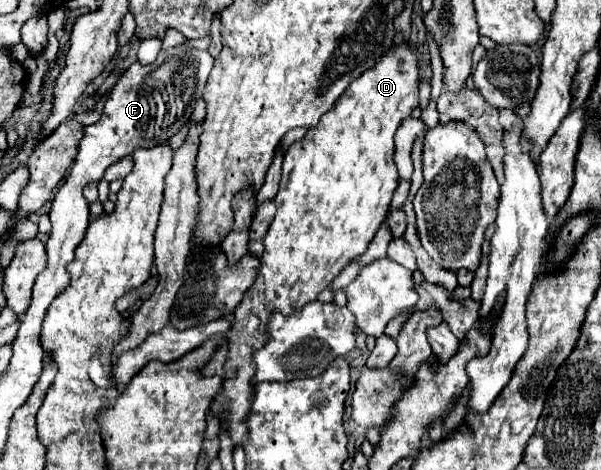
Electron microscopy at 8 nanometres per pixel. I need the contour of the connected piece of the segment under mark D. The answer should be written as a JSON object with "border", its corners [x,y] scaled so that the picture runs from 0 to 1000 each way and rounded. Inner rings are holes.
{"border":[[[664,89],[654,94],[627,132],[624,145],[614,145],[611,153],[604,153],[604,162],[597,162],[597,170],[584,174],[584,187],[577,187],[577,196],[571,196],[571,204],[564,204],[564,213],[557,213],[557,230],[551,230],[551,238],[544,238],[544,247],[537,247],[537,255],[531,255],[531,264],[517,277],[511,277],[511,285],[488,302],[474,332],[471,332],[471,370],[468,370],[468,400],[464,400],[464,417],[458,430],[461,438],[461,455],[458,468],[451,472],[441,506],[438,506],[438,540],[434,540],[434,566],[431,566],[431,583],[421,600],[421,609],[411,617],[411,626],[404,630],[404,638],[398,643],[398,651],[391,655],[388,672],[391,685],[384,689],[384,702],[378,711],[378,783],[394,783],[391,800],[374,809],[368,830],[358,843],[358,855],[364,860],[351,860],[351,877],[371,885],[374,872],[381,877],[381,923],[388,945],[404,945],[404,936],[411,932],[411,911],[408,911],[408,885],[414,881],[418,855],[414,843],[421,838],[421,821],[418,821],[418,796],[421,796],[421,774],[418,774],[418,749],[424,740],[434,740],[444,723],[441,715],[441,685],[444,672],[454,660],[464,660],[471,668],[484,668],[491,660],[498,660],[504,647],[517,643],[527,634],[527,626],[541,613],[547,613],[551,596],[597,540],[604,540],[614,523],[614,515],[621,511],[627,485],[634,481],[654,409],[661,400],[664,387],[664,370],[661,370],[661,353],[654,340],[657,328],[657,302],[654,289],[661,281],[661,272],[667,268],[667,260],[674,251],[684,247],[684,238],[694,230],[697,213],[697,174],[700,174],[700,145],[697,145],[697,123],[691,115],[691,106],[684,106],[684,98],[677,89]],[[428,677],[431,689],[428,698],[414,698],[414,681]]]}

